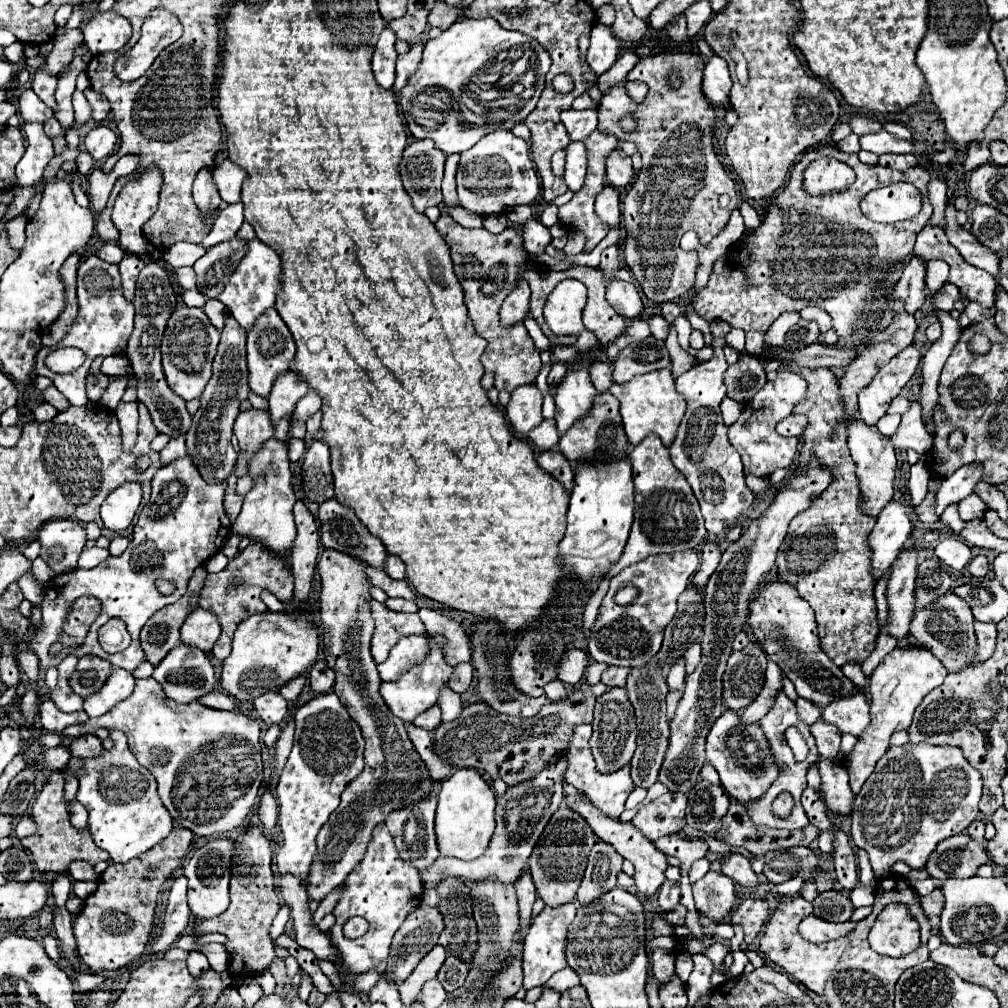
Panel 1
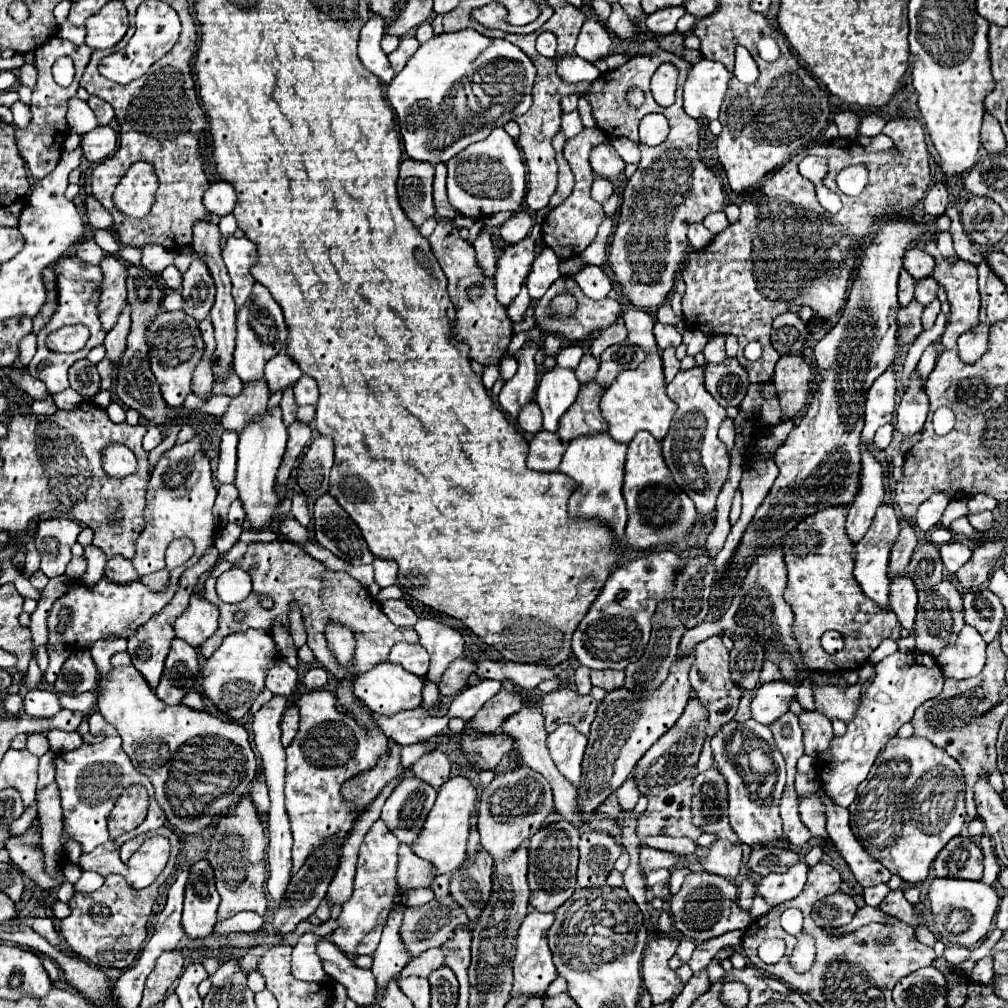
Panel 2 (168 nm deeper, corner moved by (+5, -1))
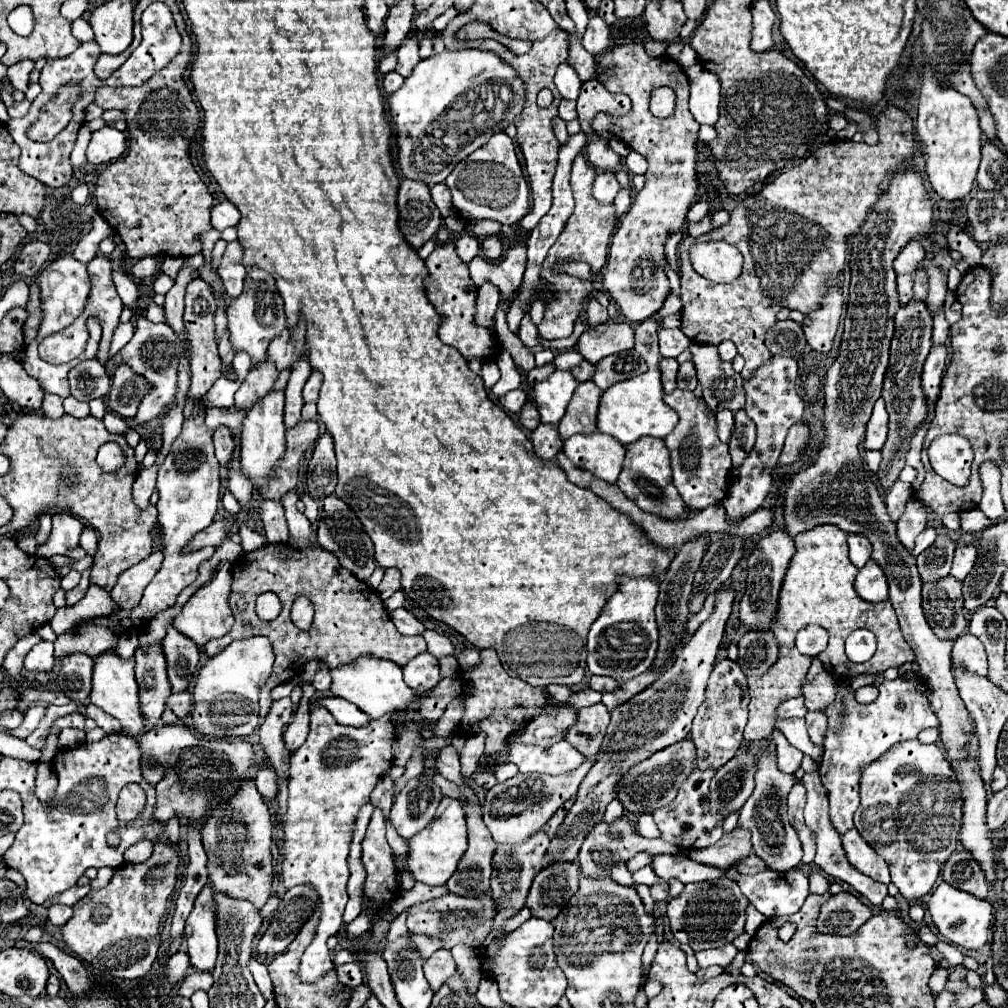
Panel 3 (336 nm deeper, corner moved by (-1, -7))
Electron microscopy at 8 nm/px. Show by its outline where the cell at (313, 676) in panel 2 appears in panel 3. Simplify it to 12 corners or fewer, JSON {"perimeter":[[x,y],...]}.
{"perimeter":[[321,665],[313,677],[313,687],[321,693],[329,691],[329,667]]}

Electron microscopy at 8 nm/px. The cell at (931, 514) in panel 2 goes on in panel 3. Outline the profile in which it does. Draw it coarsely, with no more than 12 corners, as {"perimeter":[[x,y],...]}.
{"perimeter":[[933,527],[917,535],[913,555],[917,557],[921,551],[935,541],[937,533]]}

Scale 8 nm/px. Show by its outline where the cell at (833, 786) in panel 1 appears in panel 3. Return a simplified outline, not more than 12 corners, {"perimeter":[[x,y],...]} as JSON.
{"perimeter":[[843,835],[843,849],[855,869],[885,885],[887,861],[859,835]]}

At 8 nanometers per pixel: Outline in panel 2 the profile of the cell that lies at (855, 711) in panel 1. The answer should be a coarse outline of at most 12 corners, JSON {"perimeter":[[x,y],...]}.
{"perimeter":[[861,681],[813,691],[825,717],[853,721]]}

